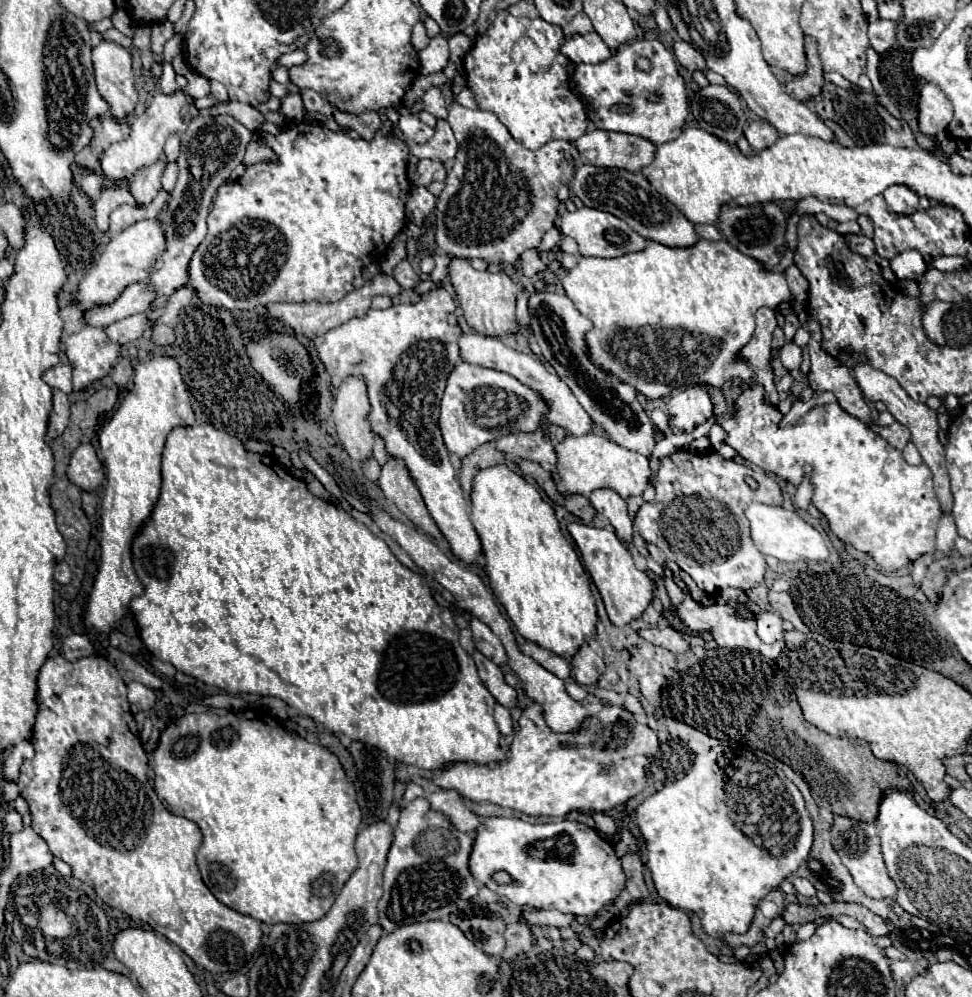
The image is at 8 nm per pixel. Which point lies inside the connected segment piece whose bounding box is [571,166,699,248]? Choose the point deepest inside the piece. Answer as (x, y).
(629, 196)

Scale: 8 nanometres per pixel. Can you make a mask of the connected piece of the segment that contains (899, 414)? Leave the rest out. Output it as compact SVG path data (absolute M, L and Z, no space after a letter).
M857 364L853 368L855 376L857 376L857 384L863 390L863 396L867 400L883 400L887 410L895 416L895 420L899 420L901 424L905 424L911 430L911 440L917 446L917 450L923 456L923 462L929 466L929 470L933 472L933 486L935 486L935 494L939 498L941 510L943 514L951 514L951 506L953 506L953 496L951 496L951 488L949 488L949 476L947 476L947 468L945 468L945 448L941 446L937 432L939 432L939 424L937 424L937 412L931 410L927 404L923 402L915 402L911 400L909 394L905 394L905 390L899 386L899 382L895 378L889 378L887 374L875 370L869 364Z

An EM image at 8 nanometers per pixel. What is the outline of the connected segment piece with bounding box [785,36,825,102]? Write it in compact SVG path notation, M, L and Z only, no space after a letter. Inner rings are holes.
M805 36L805 54L807 54L807 74L803 74L801 78L789 78L785 84L785 92L799 100L799 102L809 102L809 100L817 100L821 94L821 86L823 86L823 66L817 54L817 42L809 36Z

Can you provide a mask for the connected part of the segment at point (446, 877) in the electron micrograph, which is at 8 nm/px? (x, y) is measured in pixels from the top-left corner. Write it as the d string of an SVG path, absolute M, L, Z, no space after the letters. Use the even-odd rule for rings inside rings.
M425 796L415 798L401 810L395 840L387 854L383 898L377 906L379 924L385 932L415 922L443 920L477 894L477 882L469 872L473 840L471 834L459 832L443 812L433 810ZM417 846L423 846L423 852Z

